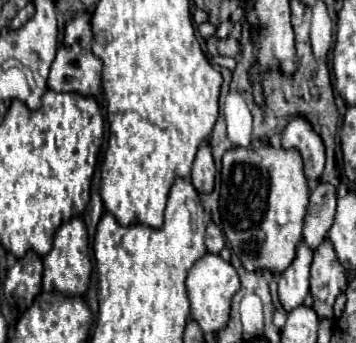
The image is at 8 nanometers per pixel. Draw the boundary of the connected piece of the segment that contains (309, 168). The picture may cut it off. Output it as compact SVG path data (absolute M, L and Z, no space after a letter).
M302 115L290 117L280 133L284 149L298 149L304 157L304 171L310 183L316 183L324 171L324 143Z

